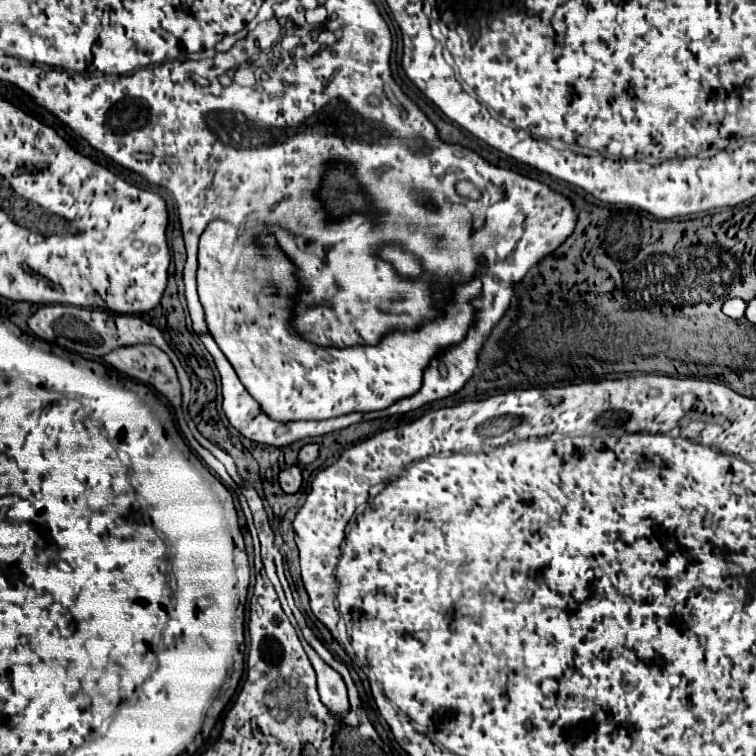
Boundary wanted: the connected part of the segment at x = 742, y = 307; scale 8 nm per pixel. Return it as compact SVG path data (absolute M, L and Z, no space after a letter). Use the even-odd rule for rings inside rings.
M731 298L731 300L727 300L727 302L723 304L723 312L725 312L729 318L733 318L733 320L743 318L745 310L747 310L747 302L741 300L741 298Z

